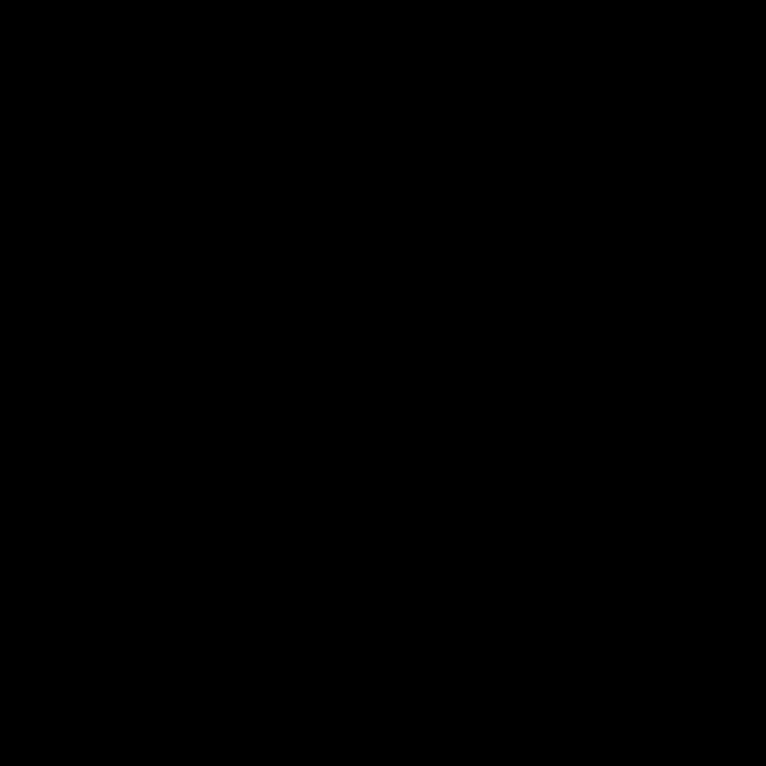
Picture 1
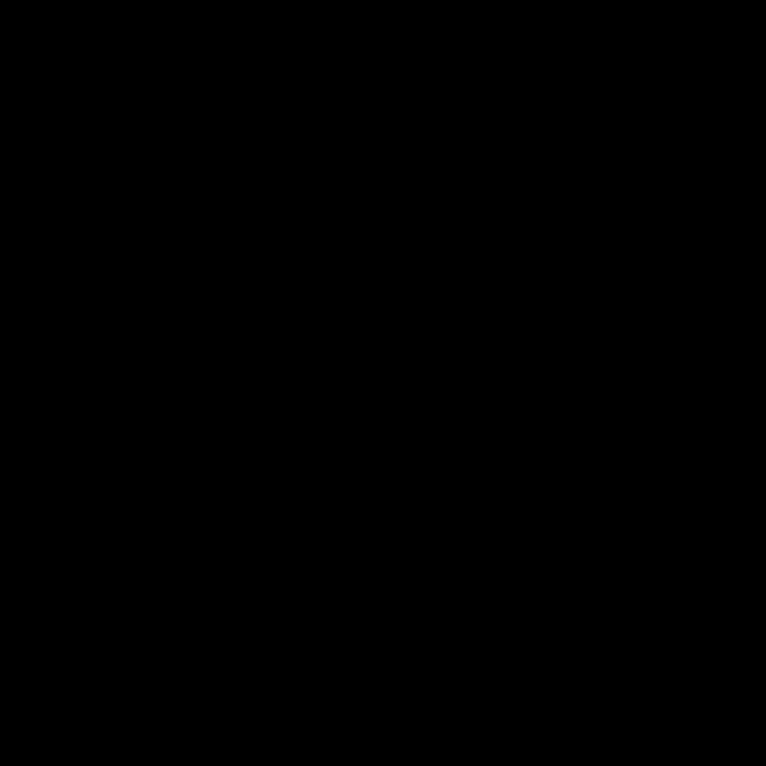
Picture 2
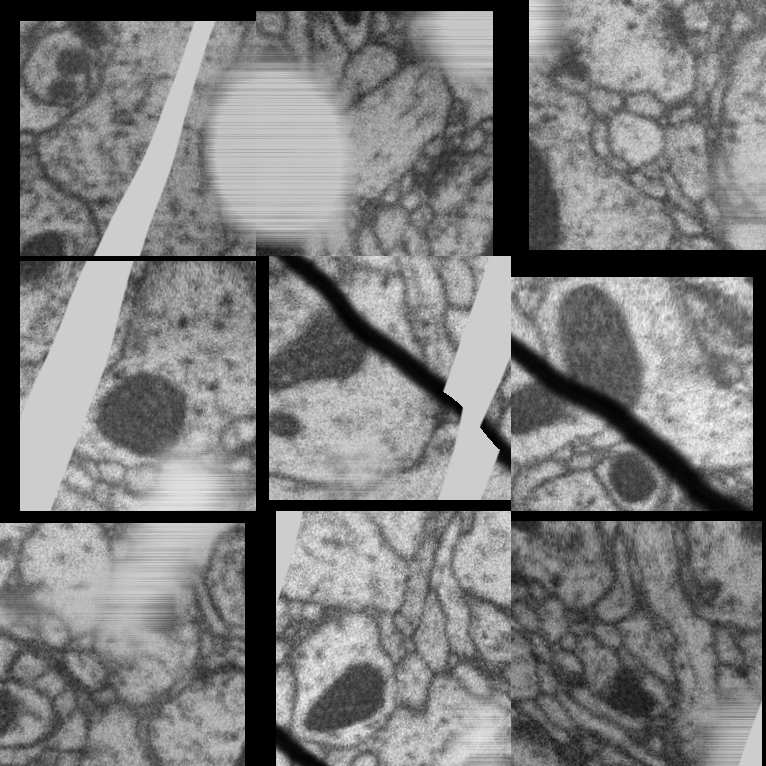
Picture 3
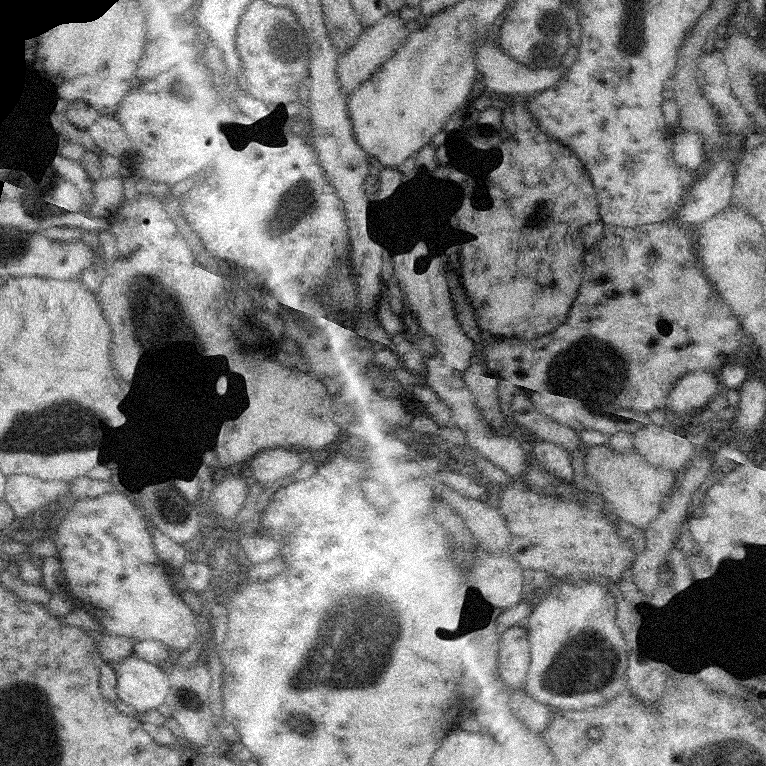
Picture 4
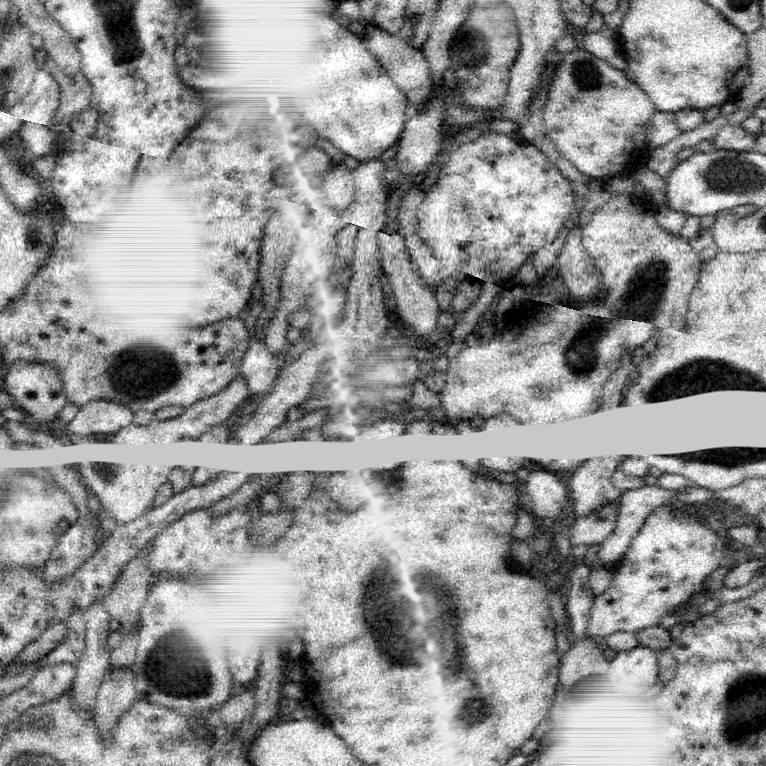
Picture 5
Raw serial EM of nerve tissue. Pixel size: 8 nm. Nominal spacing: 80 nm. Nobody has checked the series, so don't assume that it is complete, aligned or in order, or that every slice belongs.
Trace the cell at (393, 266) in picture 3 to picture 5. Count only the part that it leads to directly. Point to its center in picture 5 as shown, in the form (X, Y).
(350, 490)

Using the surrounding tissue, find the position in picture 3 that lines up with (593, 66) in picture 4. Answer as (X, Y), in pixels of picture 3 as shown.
(110, 103)

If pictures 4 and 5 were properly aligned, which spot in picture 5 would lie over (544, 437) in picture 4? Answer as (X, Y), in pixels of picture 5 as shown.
(217, 417)

